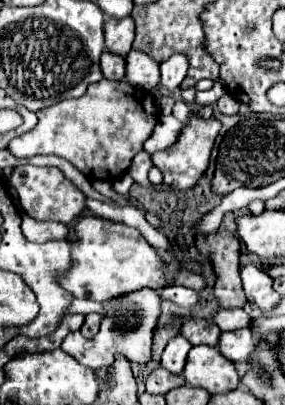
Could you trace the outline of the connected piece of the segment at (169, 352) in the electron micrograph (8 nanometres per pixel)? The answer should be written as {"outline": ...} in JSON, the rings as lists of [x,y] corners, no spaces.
{"outline":[[[182,334],[174,336],[162,352],[162,368],[166,368],[168,372],[174,372],[174,374],[182,374],[190,348],[192,348],[192,344]]]}

